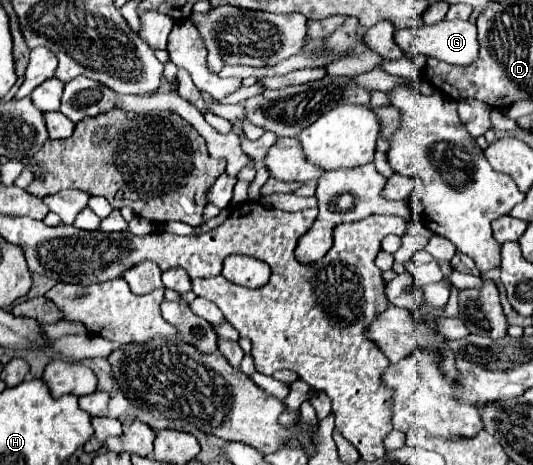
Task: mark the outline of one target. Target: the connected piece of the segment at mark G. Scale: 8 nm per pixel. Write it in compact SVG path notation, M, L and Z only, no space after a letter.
M441 21L435 25L421 25L421 27L405 27L395 31L395 43L407 53L407 55L423 55L423 57L435 57L445 63L455 65L469 65L475 63L479 57L479 41L477 41L477 27L471 21Z

